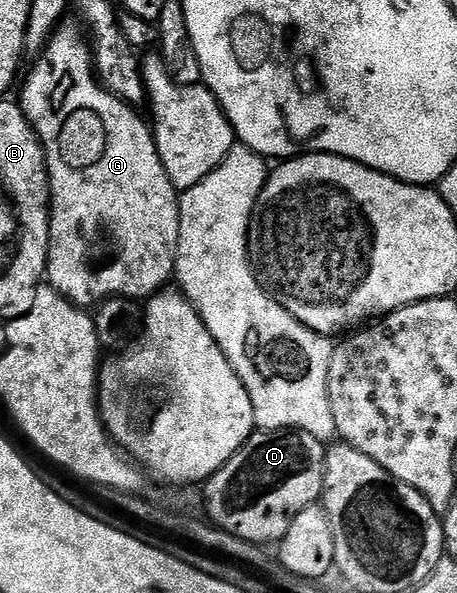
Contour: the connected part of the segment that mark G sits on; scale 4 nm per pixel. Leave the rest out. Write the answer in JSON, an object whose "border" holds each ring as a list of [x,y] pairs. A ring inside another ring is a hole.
{"border":[[[63,22],[55,28],[54,32],[50,35],[50,41],[46,43],[46,47],[42,49],[41,52],[37,53],[36,59],[38,60],[34,64],[34,69],[26,76],[26,85],[22,88],[22,98],[20,98],[20,105],[22,107],[24,115],[27,116],[28,122],[34,127],[36,134],[39,136],[40,142],[43,144],[43,150],[46,151],[47,158],[47,170],[51,178],[51,208],[50,208],[50,218],[51,218],[51,244],[50,253],[48,254],[47,260],[47,270],[46,275],[48,277],[49,287],[54,288],[61,295],[70,300],[73,304],[79,306],[90,306],[86,304],[94,304],[93,306],[101,305],[103,300],[111,300],[113,296],[124,296],[127,300],[133,300],[135,302],[145,301],[147,298],[154,295],[155,292],[163,291],[167,287],[166,284],[175,279],[176,273],[174,267],[176,266],[176,258],[178,257],[178,239],[180,238],[180,218],[178,217],[178,197],[179,193],[176,191],[174,183],[168,178],[168,174],[164,170],[164,162],[160,162],[160,154],[158,153],[158,147],[154,141],[154,133],[152,131],[151,125],[146,124],[137,116],[135,109],[131,105],[127,104],[125,100],[122,100],[118,96],[113,96],[110,93],[109,88],[102,87],[97,75],[96,69],[94,67],[94,57],[92,55],[91,45],[88,43],[88,36],[81,27],[77,28],[74,24],[69,24],[69,22]]]}

